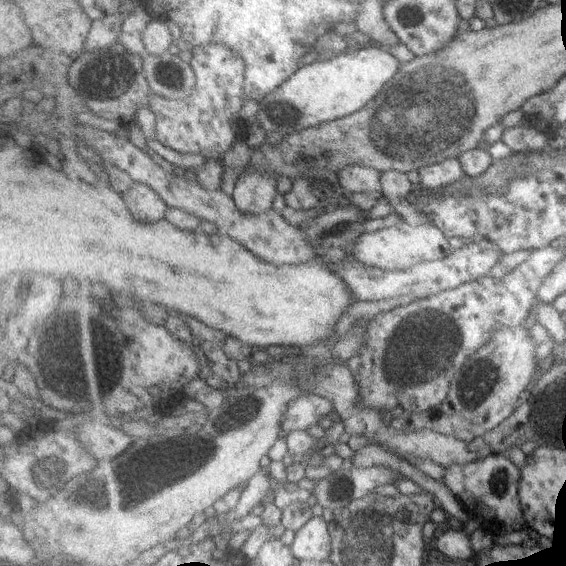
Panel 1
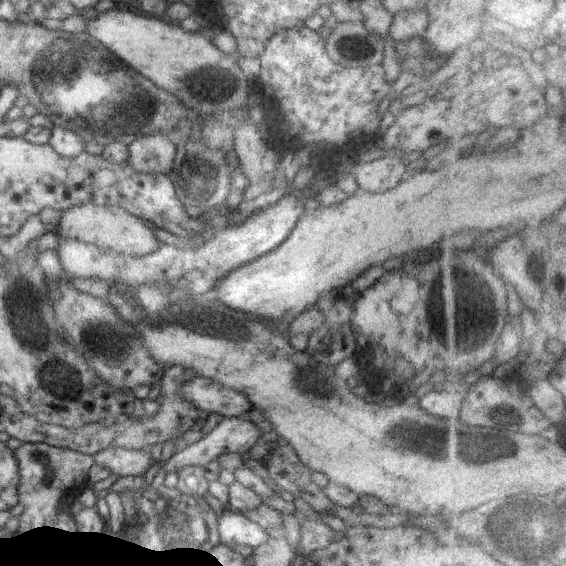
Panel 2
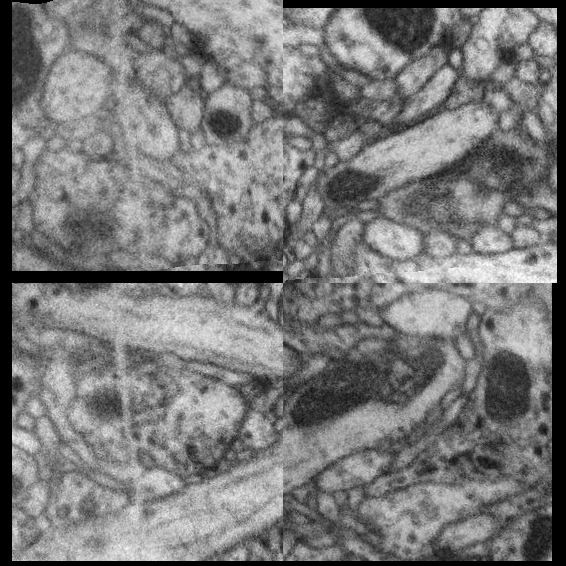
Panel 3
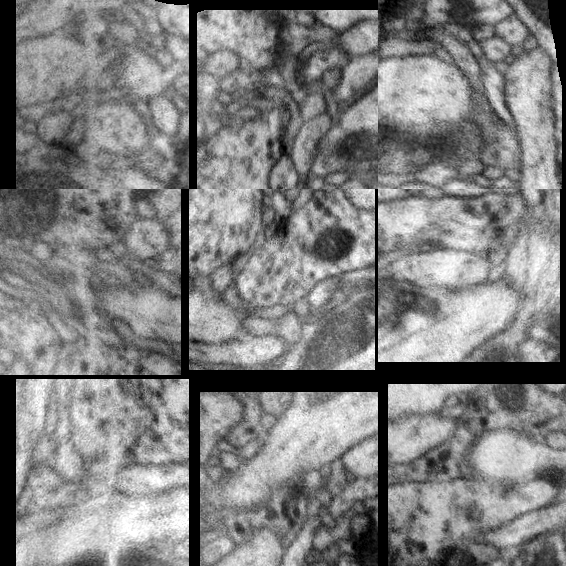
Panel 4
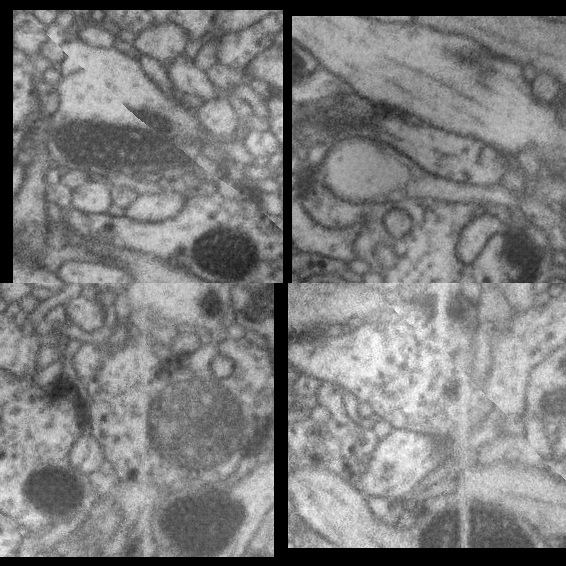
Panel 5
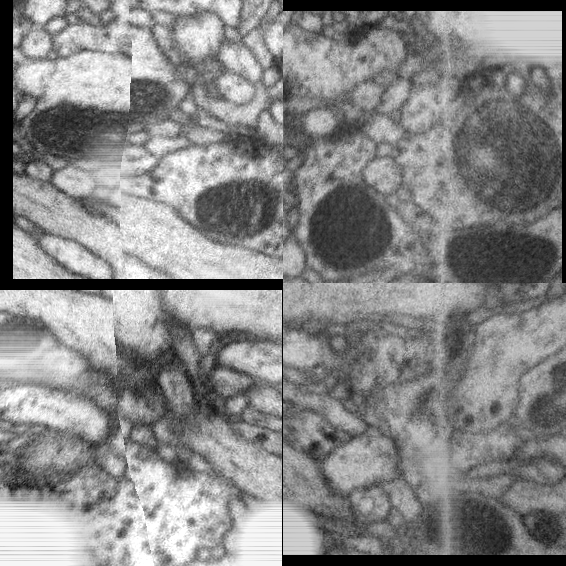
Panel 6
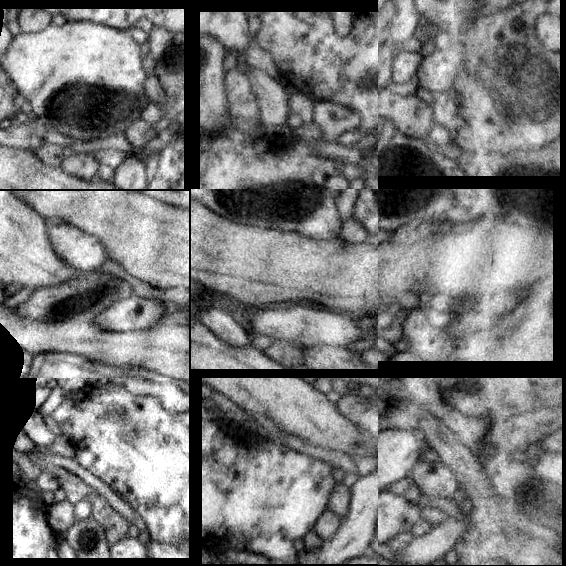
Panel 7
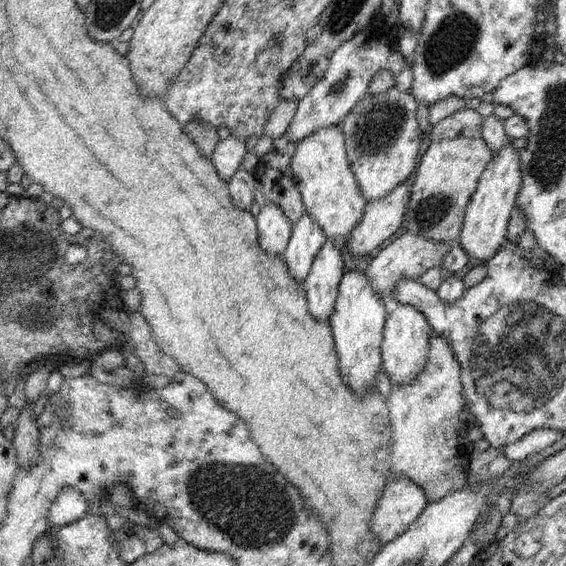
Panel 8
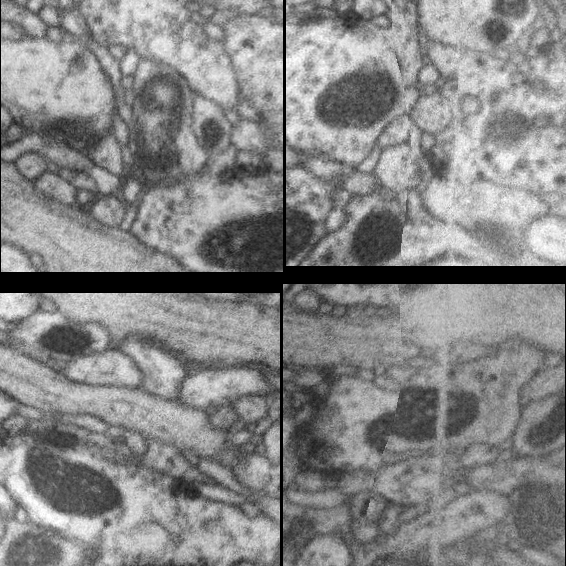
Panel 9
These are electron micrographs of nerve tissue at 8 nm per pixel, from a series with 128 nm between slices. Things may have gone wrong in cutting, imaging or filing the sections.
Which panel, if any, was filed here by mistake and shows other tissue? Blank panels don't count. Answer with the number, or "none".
8

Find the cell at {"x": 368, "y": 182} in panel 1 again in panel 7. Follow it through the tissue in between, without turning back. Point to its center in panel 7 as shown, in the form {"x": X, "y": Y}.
{"x": 131, "y": 176}

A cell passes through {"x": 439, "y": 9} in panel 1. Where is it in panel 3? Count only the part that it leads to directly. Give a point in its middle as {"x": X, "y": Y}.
{"x": 503, "y": 23}

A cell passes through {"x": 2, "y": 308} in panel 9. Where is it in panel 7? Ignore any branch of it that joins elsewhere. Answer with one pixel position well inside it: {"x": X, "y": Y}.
{"x": 85, "y": 253}

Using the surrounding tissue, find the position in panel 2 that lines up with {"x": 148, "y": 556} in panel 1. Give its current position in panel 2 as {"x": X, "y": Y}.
{"x": 421, "y": 523}

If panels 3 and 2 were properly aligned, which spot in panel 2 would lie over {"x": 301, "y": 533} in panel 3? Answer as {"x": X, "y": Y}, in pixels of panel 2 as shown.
{"x": 244, "y": 451}

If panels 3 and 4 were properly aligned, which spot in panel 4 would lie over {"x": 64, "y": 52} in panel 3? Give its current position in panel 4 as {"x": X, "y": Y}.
{"x": 27, "y": 34}

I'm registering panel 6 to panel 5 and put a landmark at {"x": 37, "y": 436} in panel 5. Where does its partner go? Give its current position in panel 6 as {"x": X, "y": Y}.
{"x": 336, "y": 163}

